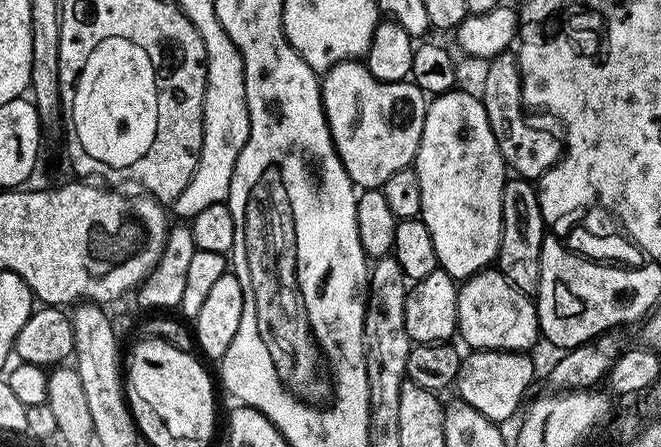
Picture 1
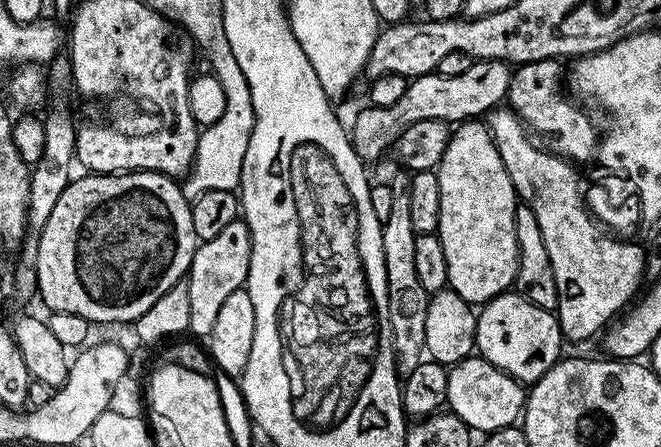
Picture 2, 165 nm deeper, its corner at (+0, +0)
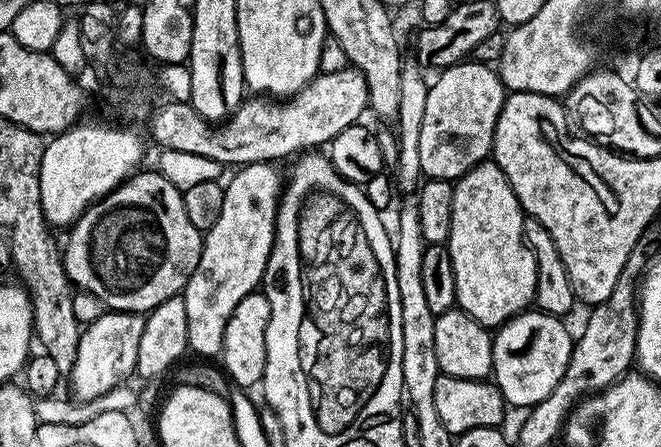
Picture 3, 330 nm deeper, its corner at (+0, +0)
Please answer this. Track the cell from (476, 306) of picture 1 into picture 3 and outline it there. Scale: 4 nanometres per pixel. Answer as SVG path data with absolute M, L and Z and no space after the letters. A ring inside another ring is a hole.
M525 310L511 316L495 329L492 337L492 376L504 395L505 405L531 410L543 402L562 382L570 362L573 333L568 333L565 321L559 316L549 316L539 310Z

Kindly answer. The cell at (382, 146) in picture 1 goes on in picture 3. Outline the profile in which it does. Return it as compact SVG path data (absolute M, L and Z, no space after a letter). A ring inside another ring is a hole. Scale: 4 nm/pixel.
M461 62L443 69L429 87L424 129L421 132L423 175L433 180L457 181L475 164L489 159L498 114L506 89L495 67L479 62Z

